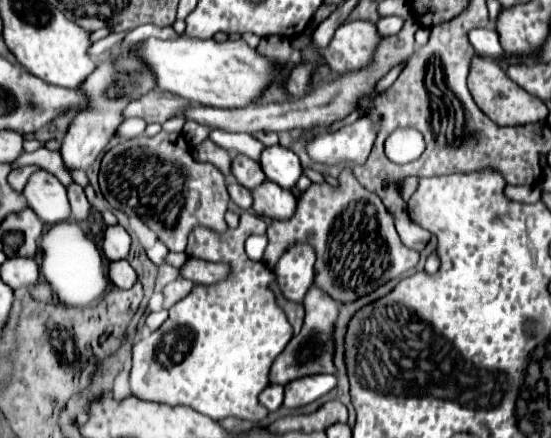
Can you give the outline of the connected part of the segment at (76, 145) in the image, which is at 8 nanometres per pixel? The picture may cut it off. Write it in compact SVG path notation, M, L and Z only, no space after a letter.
M155 24L137 26L135 30L127 32L127 36L119 44L119 48L113 50L115 58L109 58L107 62L99 62L99 66L89 74L89 78L85 78L81 82L79 90L87 90L87 94L91 94L91 110L79 110L79 114L75 114L75 118L71 120L71 124L65 132L65 138L61 144L61 156L67 164L67 168L87 170L95 162L97 154L101 150L105 150L105 146L117 132L119 124L123 122L123 106L127 106L127 102L131 102L131 98L139 98L139 94L147 94L147 90L155 88L155 76L151 74L151 70L147 70L147 66L143 66L143 62L139 62L139 58L131 58L131 54L125 54L127 46L135 46L139 42L145 42L147 38L171 40L171 38L179 38L179 36L171 26L167 26L167 28L159 28Z

